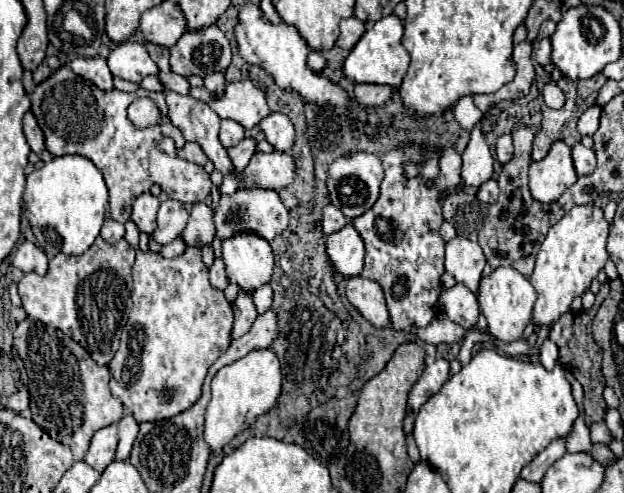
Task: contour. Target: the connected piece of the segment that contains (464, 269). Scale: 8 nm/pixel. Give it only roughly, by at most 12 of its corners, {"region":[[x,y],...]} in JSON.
{"region":[[452,238],[446,272],[478,292],[486,258],[478,242]]}

